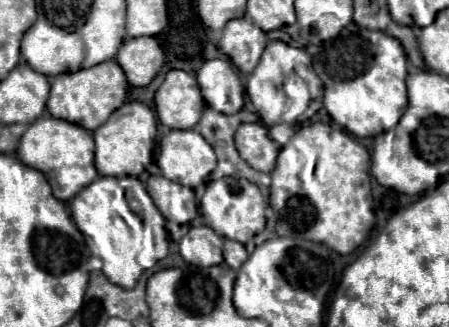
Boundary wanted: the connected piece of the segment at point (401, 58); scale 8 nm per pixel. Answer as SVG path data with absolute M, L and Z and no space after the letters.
M349 24L335 40L323 44L323 50L313 60L313 68L325 86L325 110L337 124L359 138L391 130L407 108L405 50L397 38L379 30Z

